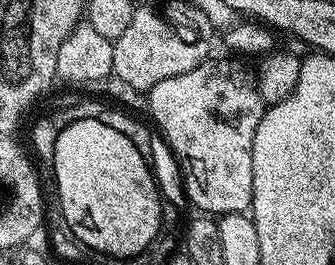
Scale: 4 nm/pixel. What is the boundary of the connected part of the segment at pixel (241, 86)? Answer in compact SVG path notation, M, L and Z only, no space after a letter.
M209 58L194 70L165 78L146 93L146 109L152 115L151 123L160 127L159 135L176 156L184 178L187 203L204 214L217 217L229 216L235 212L247 213L252 207L254 190L254 170L252 169L252 147L258 122L262 122L264 100L256 85L256 72L248 69L240 58L234 60L215 60Z

